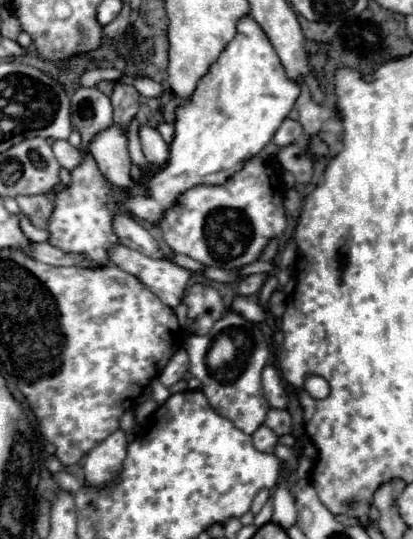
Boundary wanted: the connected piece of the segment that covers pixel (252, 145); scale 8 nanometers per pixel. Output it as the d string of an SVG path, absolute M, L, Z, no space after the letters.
M245 16L237 24L237 36L227 44L227 48L221 52L219 60L207 70L207 74L199 80L195 92L185 100L183 104L177 106L175 110L175 134L173 142L169 144L169 160L153 168L153 172L145 172L145 180L133 188L117 188L105 180L101 170L97 168L95 158L81 148L81 162L71 170L71 182L67 186L59 186L55 190L55 202L53 202L53 214L49 216L47 232L49 232L49 244L67 252L67 254L79 254L85 256L93 266L105 268L111 266L109 252L119 246L119 238L113 232L113 218L119 212L127 212L133 218L139 218L147 224L159 224L161 216L173 204L177 202L177 196L187 192L193 186L217 186L225 184L235 172L239 172L253 156L257 156L267 142L271 142L275 130L281 126L281 122L287 118L291 112L297 96L299 96L299 84L287 80L285 70L281 66L281 60L271 46L269 38L261 30L261 26L251 18Z

